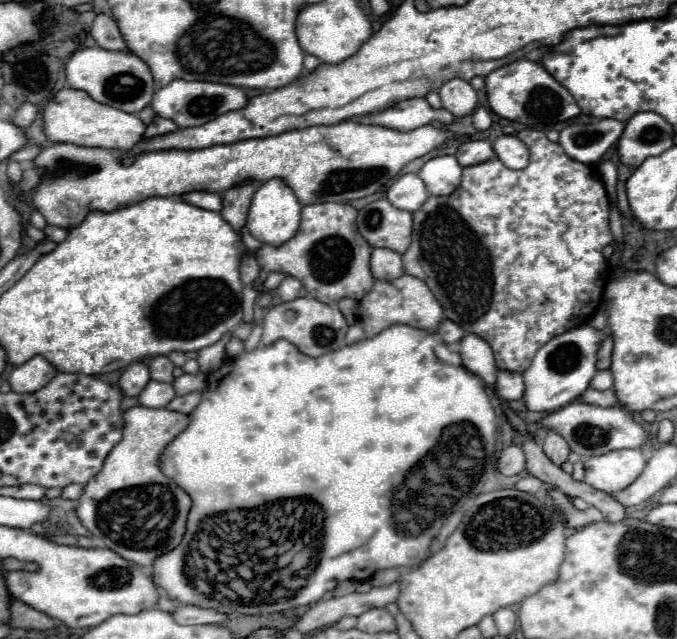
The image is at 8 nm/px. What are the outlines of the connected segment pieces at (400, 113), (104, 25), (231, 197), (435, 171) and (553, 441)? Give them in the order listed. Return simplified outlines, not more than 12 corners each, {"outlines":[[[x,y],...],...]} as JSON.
{"outlines":[[[407,98],[359,118],[361,124],[411,132],[433,120],[453,122],[425,98]],[[97,14],[91,36],[101,48],[129,52],[117,22]],[[259,182],[227,190],[221,216],[241,232]],[[455,156],[423,164],[419,178],[433,196],[451,194],[461,182]],[[549,432],[543,442],[547,458],[561,466],[569,448],[561,436]]]}

